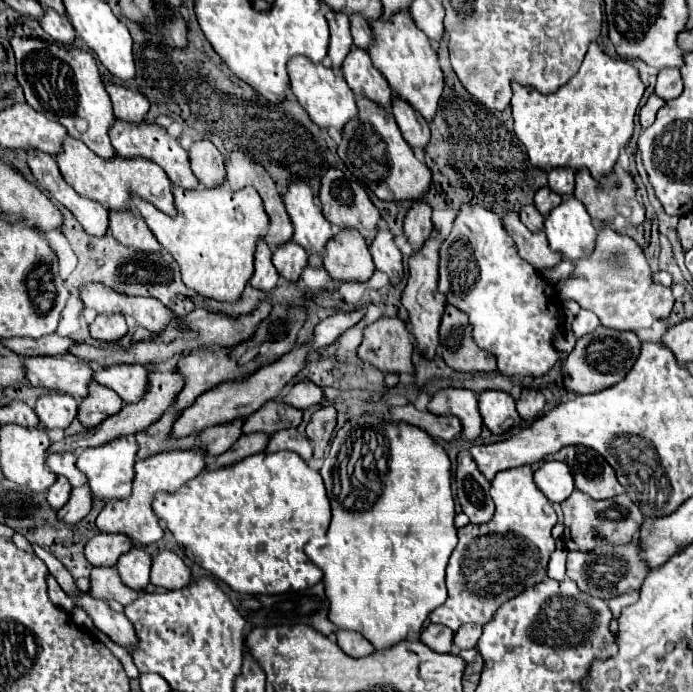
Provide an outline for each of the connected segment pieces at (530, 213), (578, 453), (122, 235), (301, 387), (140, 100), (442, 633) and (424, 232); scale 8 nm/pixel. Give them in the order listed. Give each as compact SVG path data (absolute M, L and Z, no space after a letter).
M522 206L520 210L520 220L524 222L524 226L532 232L542 232L544 230L544 216L538 214L538 210L534 206Z
M584 446L562 448L560 452L550 454L548 460L566 462L574 476L576 488L596 500L624 494L624 488L616 480L614 470L608 466L608 462L600 454L596 454L590 448L584 448Z
M130 210L126 214L110 212L110 234L118 242L122 242L124 246L130 246L134 250L154 252L154 254L158 254L162 250L162 246L154 238L152 230L146 226L144 218L136 210Z
M300 380L298 384L290 384L282 402L288 404L288 406L294 406L294 408L310 408L312 404L318 404L322 402L326 396L322 392L320 386L316 386L314 382L310 380Z
M108 84L106 92L110 94L114 116L118 120L124 120L130 124L138 124L144 120L148 112L148 100L140 92L130 90L126 86L116 86L116 84Z
M430 624L422 634L420 634L420 640L436 650L436 652L450 652L450 646L452 646L452 636L454 632L442 624Z
M414 202L410 212L404 220L404 236L408 238L408 244L414 248L414 252L422 250L426 240L432 236L432 222L430 222L432 208L424 202Z

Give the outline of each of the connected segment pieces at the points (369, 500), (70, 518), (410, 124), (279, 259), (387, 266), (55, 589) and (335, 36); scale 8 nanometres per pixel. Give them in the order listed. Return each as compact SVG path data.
M356 418L356 420L348 420L336 432L336 438L330 444L330 452L326 454L326 460L324 460L324 466L320 468L320 474L324 478L324 486L326 486L328 500L332 506L332 522L330 522L328 534L322 540L318 540L318 538L310 540L304 546L304 552L324 572L322 582L324 582L326 598L330 602L328 620L334 622L340 630L354 630L354 632L362 634L374 646L374 650L388 650L394 644L406 640L410 632L420 632L428 614L434 608L438 608L440 604L444 604L444 600L446 600L444 570L446 570L446 564L448 564L452 550L458 544L458 536L456 536L456 528L454 528L454 514L456 514L454 512L454 498L452 498L452 490L450 490L450 460L448 460L444 448L440 444L436 444L420 428L412 428L408 424L392 424L388 420Z
M86 486L74 488L66 506L62 510L58 510L58 520L66 522L66 524L78 524L90 512L90 508L92 508L90 490L86 490Z
M394 96L394 100L392 100L392 114L398 122L398 128L404 136L404 140L410 144L410 148L424 150L430 142L430 126L426 124L426 120L398 96Z
M288 242L286 246L274 250L272 264L282 278L288 282L298 282L302 278L302 270L308 266L308 254L296 242Z
M388 228L378 230L378 240L372 242L370 252L374 256L376 270L382 270L390 276L390 284L398 286L404 278L404 266L402 266L402 252L394 244L392 234Z
M52 574L46 576L46 584L48 584L48 596L50 600L64 612L70 612L74 608L74 602L66 596L66 592L60 588L60 584L56 582L56 578Z
M328 12L326 18L328 18L328 24L330 24L328 56L332 60L334 72L340 74L342 72L342 62L346 60L346 56L350 54L350 48L352 48L350 20L344 14L334 14L334 12Z

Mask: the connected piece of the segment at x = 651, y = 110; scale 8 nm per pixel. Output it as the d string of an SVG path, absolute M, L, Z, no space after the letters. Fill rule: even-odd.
M650 96L648 100L646 100L646 104L640 108L640 114L638 114L638 120L640 120L640 126L642 128L648 128L652 122L654 122L654 118L656 118L656 112L658 112L658 108L662 108L666 102L662 100L662 98L658 98L658 96Z

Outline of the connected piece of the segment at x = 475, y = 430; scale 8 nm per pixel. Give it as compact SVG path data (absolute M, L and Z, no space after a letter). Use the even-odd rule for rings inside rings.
M446 388L434 394L428 402L428 410L438 416L456 416L462 422L462 438L478 440L482 432L482 418L478 412L478 398L470 390Z

